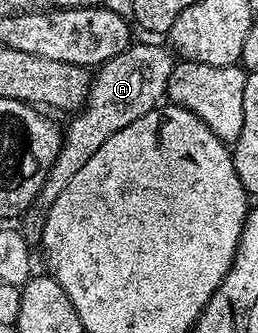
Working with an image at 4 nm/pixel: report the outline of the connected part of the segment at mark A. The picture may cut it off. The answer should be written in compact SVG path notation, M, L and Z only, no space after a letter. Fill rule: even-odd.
M131 44L128 49L102 64L96 71L89 87L84 108L74 115L75 119L64 129L62 146L56 162L52 164L48 178L40 187L39 194L32 200L19 222L24 240L30 246L40 245L47 214L55 204L64 187L75 178L75 173L95 154L103 143L119 130L125 129L155 107L166 97L171 70L176 61L174 53L166 46L157 44ZM98 73L98 74L97 74Z

